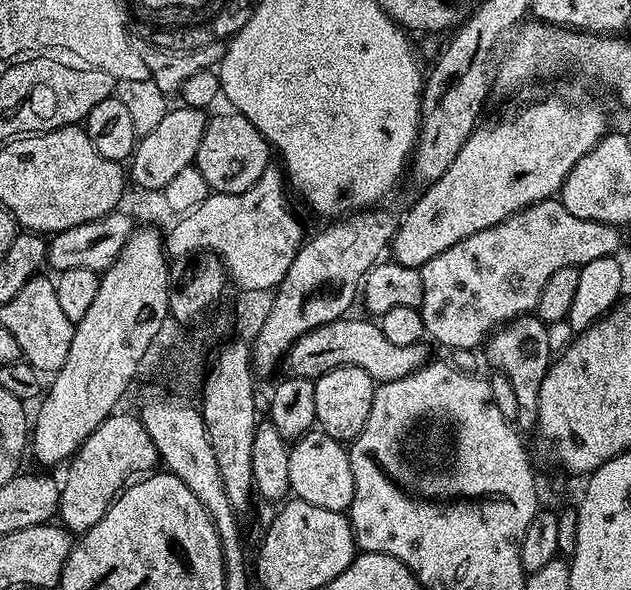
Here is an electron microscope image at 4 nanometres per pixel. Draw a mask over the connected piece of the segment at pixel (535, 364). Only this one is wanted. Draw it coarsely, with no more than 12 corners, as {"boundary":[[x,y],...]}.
{"boundary":[[529,314],[486,341],[508,378],[515,423],[536,428],[538,390],[554,359],[548,325]]}

